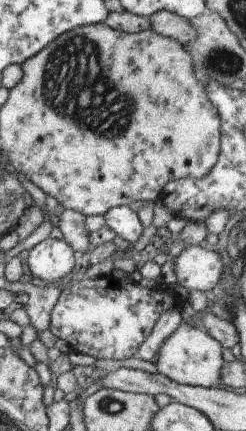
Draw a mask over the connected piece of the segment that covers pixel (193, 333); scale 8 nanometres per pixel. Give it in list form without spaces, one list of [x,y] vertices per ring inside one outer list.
[[[185,302],[178,308],[180,320],[178,326],[170,333],[156,349],[157,360],[155,369],[160,374],[167,376],[171,381],[208,388],[219,383],[219,368],[221,367],[221,346],[201,327],[191,325],[194,311]]]

